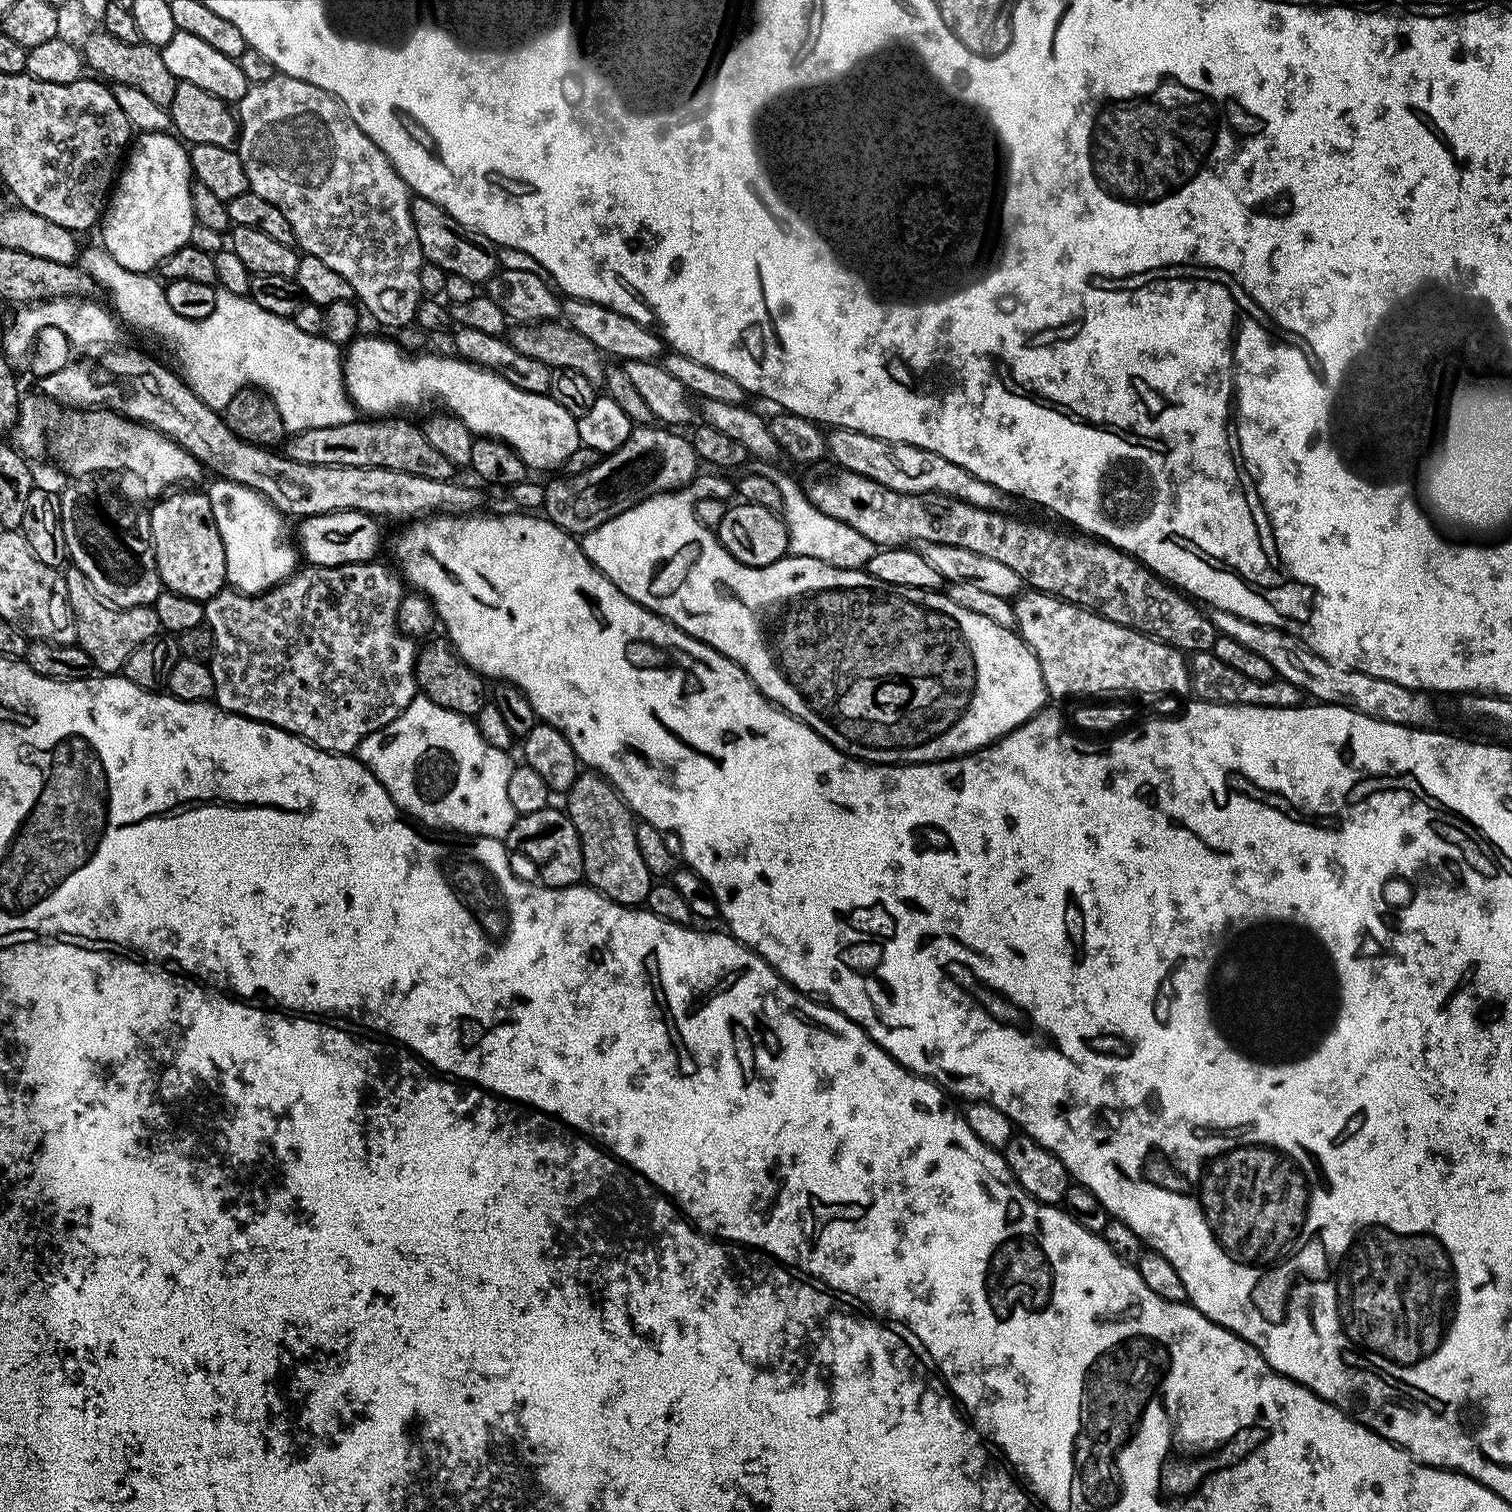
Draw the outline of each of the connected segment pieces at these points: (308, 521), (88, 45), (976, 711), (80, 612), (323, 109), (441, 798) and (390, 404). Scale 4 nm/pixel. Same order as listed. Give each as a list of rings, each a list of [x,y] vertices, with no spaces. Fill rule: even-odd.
[[[331,512],[306,516],[299,521],[300,529],[295,529],[294,536],[298,541],[298,552],[304,556],[309,565],[317,568],[346,566],[347,564],[366,564],[377,559],[384,532],[380,529],[381,521],[364,512]]]
[[[96,30],[82,43],[82,55],[87,71],[95,74],[101,81],[111,82],[113,85],[134,86],[134,90],[142,90],[142,94],[148,95],[163,108],[170,107],[174,102],[174,90],[178,81],[174,74],[170,74],[166,62],[162,62],[160,49],[152,47],[151,44],[118,42],[118,38],[103,30]]]
[[[700,474],[700,475],[697,475],[697,477],[696,477],[696,479],[695,479],[695,480],[693,480],[693,481],[692,481],[692,483],[691,483],[691,484],[689,484],[689,485],[688,485],[688,487],[687,487],[687,489],[686,489],[686,492],[687,492],[687,494],[661,494],[661,495],[659,495],[659,496],[651,496],[651,497],[650,497],[650,498],[646,498],[646,499],[645,499],[645,500],[644,500],[644,501],[642,501],[642,503],[640,503],[640,504],[635,504],[635,506],[633,506],[633,507],[632,507],[632,508],[631,508],[631,509],[630,509],[630,510],[626,510],[626,511],[625,511],[625,512],[623,512],[623,513],[622,513],[622,514],[618,514],[618,515],[617,515],[617,516],[615,516],[615,517],[614,517],[614,518],[610,518],[610,519],[609,519],[609,520],[608,520],[608,521],[607,521],[607,522],[606,522],[606,523],[605,523],[605,524],[603,524],[603,525],[602,525],[602,526],[598,526],[598,527],[597,527],[597,528],[596,528],[596,529],[595,529],[595,530],[593,530],[593,532],[588,532],[588,533],[587,533],[587,534],[586,534],[586,535],[585,535],[585,536],[583,536],[583,538],[582,538],[582,547],[583,547],[583,549],[584,549],[584,553],[585,553],[585,554],[586,554],[586,558],[590,558],[590,562],[591,562],[591,563],[592,563],[592,564],[593,564],[593,565],[594,565],[594,566],[595,566],[595,567],[596,567],[596,569],[598,569],[598,570],[599,570],[599,572],[600,572],[600,573],[601,573],[601,574],[603,574],[603,576],[605,576],[605,577],[606,577],[606,578],[610,578],[610,582],[614,582],[614,586],[618,586],[618,590],[622,590],[622,591],[623,591],[623,592],[625,592],[625,594],[626,594],[626,595],[628,595],[628,597],[629,597],[629,598],[631,598],[631,600],[633,600],[633,601],[634,601],[634,602],[638,602],[638,603],[639,603],[639,604],[641,604],[641,606],[642,606],[642,607],[644,607],[644,608],[649,608],[649,610],[651,610],[651,611],[652,611],[652,612],[656,612],[656,613],[657,613],[657,614],[658,614],[658,615],[659,615],[659,616],[661,616],[661,618],[663,618],[663,619],[664,619],[664,620],[668,620],[668,621],[670,621],[670,623],[672,623],[672,624],[673,624],[673,625],[674,625],[674,626],[678,626],[678,627],[679,627],[679,628],[680,628],[680,629],[682,629],[682,631],[683,631],[683,632],[685,632],[685,633],[686,633],[686,634],[690,634],[690,635],[691,635],[691,636],[692,636],[692,637],[693,637],[693,638],[695,638],[695,639],[696,639],[696,640],[700,640],[700,641],[701,641],[701,642],[703,642],[703,643],[704,643],[704,644],[705,644],[705,645],[706,645],[706,646],[710,646],[710,647],[711,647],[711,648],[713,648],[713,649],[714,649],[714,650],[718,650],[718,651],[719,651],[719,652],[721,652],[721,654],[723,654],[723,655],[724,655],[724,656],[725,656],[725,657],[726,657],[726,658],[730,658],[730,659],[731,659],[731,660],[732,660],[732,661],[734,661],[734,663],[736,663],[736,664],[737,664],[737,665],[738,665],[738,667],[740,667],[740,668],[741,668],[741,670],[743,670],[743,671],[744,671],[744,673],[746,673],[746,675],[748,675],[748,676],[749,676],[749,678],[750,678],[750,679],[752,679],[752,681],[753,681],[753,682],[754,682],[754,686],[755,686],[755,687],[756,687],[756,689],[758,689],[758,691],[759,691],[759,692],[761,692],[761,694],[763,694],[763,695],[764,695],[764,696],[765,696],[765,698],[766,698],[766,699],[767,699],[767,700],[770,700],[770,701],[772,701],[772,703],[773,703],[773,704],[775,704],[775,705],[776,705],[776,707],[777,707],[777,708],[783,708],[783,709],[784,709],[784,711],[785,711],[785,712],[789,712],[789,714],[791,714],[791,716],[796,716],[796,717],[798,717],[798,718],[799,718],[799,719],[800,719],[800,721],[802,721],[802,723],[804,723],[804,724],[808,724],[808,725],[809,725],[809,726],[810,726],[810,727],[811,727],[811,728],[813,728],[813,729],[814,729],[814,731],[816,731],[816,732],[817,732],[817,734],[818,734],[818,735],[820,735],[820,736],[821,736],[821,738],[822,738],[822,739],[824,739],[824,740],[829,740],[829,742],[831,742],[831,744],[833,744],[833,745],[834,745],[834,747],[836,747],[836,749],[838,749],[838,751],[840,751],[840,752],[845,752],[845,753],[846,753],[846,754],[847,754],[847,756],[848,756],[848,757],[849,757],[849,758],[855,758],[855,759],[857,759],[857,760],[862,760],[862,761],[865,761],[865,762],[867,762],[867,763],[870,763],[870,764],[929,764],[929,762],[930,762],[930,761],[931,761],[931,760],[950,760],[950,759],[952,759],[952,757],[954,757],[954,756],[967,756],[967,755],[968,755],[968,753],[970,753],[970,752],[977,752],[977,751],[978,751],[978,749],[980,749],[980,748],[986,748],[986,747],[988,747],[988,745],[989,745],[989,744],[994,744],[994,743],[996,743],[996,741],[997,741],[997,740],[999,740],[999,739],[1000,739],[1000,737],[1002,737],[1002,736],[1004,736],[1004,735],[1006,735],[1006,734],[1007,734],[1007,732],[1012,732],[1012,731],[1013,731],[1013,730],[1015,730],[1015,729],[1016,729],[1016,728],[1017,728],[1017,727],[1018,727],[1018,726],[1022,726],[1022,725],[1023,725],[1023,724],[1024,724],[1024,723],[1026,723],[1026,722],[1027,722],[1027,721],[1028,721],[1028,719],[1029,719],[1029,718],[1031,718],[1031,716],[1032,716],[1032,715],[1033,715],[1033,714],[1034,714],[1034,713],[1035,713],[1035,712],[1038,712],[1038,711],[1040,711],[1040,709],[1041,709],[1041,708],[1043,708],[1043,707],[1045,707],[1045,704],[1046,704],[1046,701],[1047,701],[1047,700],[1048,700],[1048,699],[1049,699],[1049,694],[1048,694],[1048,691],[1047,691],[1047,690],[1046,690],[1046,686],[1045,686],[1045,685],[1044,685],[1044,679],[1043,679],[1043,678],[1042,678],[1042,670],[1041,670],[1041,669],[1040,669],[1040,663],[1039,663],[1039,662],[1038,662],[1038,658],[1037,658],[1037,657],[1036,657],[1036,656],[1035,656],[1035,654],[1034,654],[1034,653],[1032,653],[1032,651],[1031,651],[1031,650],[1029,650],[1029,648],[1028,648],[1028,646],[1027,646],[1027,644],[1025,644],[1025,643],[1024,643],[1024,641],[1023,641],[1023,640],[1021,640],[1021,639],[1020,639],[1020,637],[1019,637],[1019,635],[1017,635],[1017,633],[1016,633],[1016,632],[1015,632],[1015,631],[1013,631],[1013,629],[1011,629],[1011,628],[999,628],[999,627],[998,627],[998,626],[994,626],[994,622],[990,622],[990,618],[982,618],[982,614],[970,614],[970,610],[962,610],[962,606],[954,606],[954,602],[950,602],[950,598],[949,598],[949,597],[948,597],[948,595],[947,595],[947,594],[945,594],[945,593],[944,593],[944,592],[943,592],[943,591],[940,591],[940,590],[929,590],[929,589],[926,589],[926,588],[907,588],[907,587],[906,587],[906,586],[890,586],[890,582],[878,582],[878,578],[874,578],[874,577],[873,577],[873,576],[872,576],[872,575],[870,575],[870,574],[869,574],[869,573],[868,573],[868,571],[867,571],[867,570],[861,570],[861,569],[858,569],[858,568],[835,568],[835,567],[834,567],[834,566],[830,566],[830,565],[829,565],[829,564],[827,564],[827,563],[826,563],[826,562],[818,562],[818,558],[806,558],[806,557],[805,557],[805,556],[793,556],[793,555],[791,555],[791,554],[789,554],[789,555],[787,555],[787,556],[783,556],[783,557],[782,557],[782,558],[781,558],[781,560],[779,560],[779,561],[778,561],[778,562],[774,562],[774,563],[773,563],[773,564],[771,564],[771,565],[770,565],[770,566],[762,566],[762,567],[761,567],[761,568],[751,568],[751,567],[750,567],[750,566],[746,566],[746,565],[745,565],[745,564],[743,564],[743,563],[742,563],[742,562],[738,562],[738,561],[737,561],[737,560],[736,560],[736,559],[735,559],[735,558],[733,558],[733,556],[731,556],[731,554],[729,554],[729,553],[728,553],[728,551],[727,551],[727,550],[726,550],[726,549],[724,549],[724,547],[723,547],[723,546],[722,546],[722,545],[721,545],[721,544],[720,544],[720,541],[719,541],[719,539],[718,539],[718,537],[717,537],[717,535],[716,535],[716,533],[715,533],[715,531],[713,531],[713,529],[711,529],[711,528],[707,528],[707,527],[706,527],[706,526],[702,526],[702,522],[698,522],[698,514],[697,514],[697,513],[696,513],[696,500],[695,500],[695,499],[693,499],[693,498],[699,498],[699,497],[702,497],[702,496],[717,496],[717,497],[718,497],[718,498],[719,498],[719,500],[722,500],[722,501],[727,501],[727,500],[728,500],[728,499],[729,499],[729,497],[728,497],[728,495],[730,495],[730,494],[731,494],[731,495],[733,495],[733,492],[734,492],[734,484],[733,484],[733,481],[732,481],[732,480],[731,480],[731,479],[730,479],[730,480],[729,480],[729,481],[728,481],[728,480],[727,480],[727,478],[726,478],[726,477],[724,477],[724,476],[727,476],[727,475],[724,475],[724,474],[708,474],[708,475],[712,475],[712,476],[704,476],[704,474]]]
[[[74,567],[64,572],[64,581],[76,623],[76,643],[82,650],[86,650],[86,654],[90,654],[90,662],[97,673],[123,673],[126,658],[130,658],[130,654],[134,654],[142,642],[150,642],[150,638],[161,635],[155,607],[143,604],[133,608],[117,608],[107,600],[100,599],[94,586],[90,586],[86,574]]]
[[[277,74],[274,78],[270,78],[270,82],[253,84],[249,87],[248,92],[238,102],[238,123],[241,127],[238,151],[242,158],[242,166],[246,166],[248,187],[254,194],[258,194],[258,198],[266,198],[266,202],[274,202],[274,206],[278,206],[282,214],[286,214],[286,222],[290,222],[290,230],[294,230],[299,251],[314,258],[322,258],[322,262],[326,262],[330,270],[342,274],[342,278],[350,282],[355,299],[362,305],[363,311],[367,315],[369,312],[378,323],[385,324],[388,328],[404,328],[408,323],[413,323],[422,299],[418,274],[426,263],[418,242],[418,230],[414,226],[412,217],[414,196],[408,184],[394,170],[390,158],[386,158],[386,154],[382,154],[382,150],[378,150],[378,146],[374,146],[374,142],[370,142],[370,138],[362,134],[362,130],[358,130],[358,122],[354,122],[354,118],[343,104],[326,90],[318,86],[310,86],[310,82]]]
[[[422,694],[416,695],[410,706],[406,706],[402,714],[394,718],[394,722],[366,737],[358,749],[360,763],[376,775],[400,811],[413,821],[453,834],[489,836],[498,841],[507,837],[517,818],[514,806],[510,806],[510,798],[506,795],[506,785],[510,782],[514,767],[514,760],[510,757],[508,752],[490,746],[490,742],[482,738],[475,719],[454,710],[446,710]]]
[[[364,336],[352,341],[350,351],[352,351],[352,364],[350,360],[350,387],[348,388],[348,397],[351,398],[353,405],[361,413],[367,414],[372,418],[388,418],[393,414],[404,414],[408,412],[416,412],[419,408],[424,408],[427,404],[432,404],[435,400],[440,400],[441,409],[447,410],[451,415],[459,418],[470,429],[473,437],[487,438],[489,440],[503,440],[522,458],[522,462],[529,470],[536,468],[557,468],[565,464],[570,458],[570,454],[574,454],[574,450],[581,447],[580,439],[578,438],[578,426],[576,425],[577,417],[571,416],[565,408],[558,406],[558,402],[553,400],[548,394],[530,394],[526,390],[518,390],[518,386],[514,386],[510,382],[506,382],[506,378],[502,378],[498,374],[494,374],[489,368],[482,368],[479,364],[471,364],[469,360],[461,360],[455,354],[449,356],[411,356],[408,352],[403,352],[398,345],[392,340],[383,340],[380,336]]]

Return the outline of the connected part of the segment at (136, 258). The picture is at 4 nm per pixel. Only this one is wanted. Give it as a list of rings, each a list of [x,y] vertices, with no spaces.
[[[142,132],[131,141],[126,163],[119,173],[118,183],[111,193],[102,217],[102,246],[112,255],[114,262],[129,266],[159,266],[167,256],[174,254],[193,239],[192,228],[197,227],[197,222],[192,209],[194,177],[188,154],[189,149],[175,135],[168,132]]]

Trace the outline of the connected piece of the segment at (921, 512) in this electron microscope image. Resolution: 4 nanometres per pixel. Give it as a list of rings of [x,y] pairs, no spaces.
[[[837,467],[835,471],[824,472],[821,476],[803,477],[802,487],[806,498],[818,510],[822,510],[822,514],[838,518],[838,522],[846,522],[846,526],[858,530],[862,538],[870,538],[870,542],[877,546],[908,546],[913,542],[962,546],[962,550],[974,550],[974,554],[986,554],[986,558],[995,558],[1005,566],[1010,566],[1010,570],[1015,570],[1018,578],[1022,578],[1029,589],[1077,604],[1079,608],[1085,608],[1087,612],[1098,614],[1118,626],[1132,628],[1145,636],[1155,636],[1157,640],[1164,641],[1172,648],[1179,648],[1185,654],[1212,651],[1218,633],[1209,613],[1204,613],[1205,609],[1193,603],[1185,593],[1144,567],[1135,556],[1120,551],[1113,544],[1106,544],[1087,534],[1067,536],[1048,524],[1039,524],[1036,520],[1019,520],[1016,516],[1004,516],[1008,514],[1000,510],[970,506],[949,496],[902,494],[898,490],[890,490],[890,486],[882,486],[882,482],[874,482],[862,474],[848,472],[842,467]]]

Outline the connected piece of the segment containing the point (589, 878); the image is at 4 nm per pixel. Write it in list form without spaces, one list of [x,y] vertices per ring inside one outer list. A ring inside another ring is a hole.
[[[584,770],[566,794],[566,811],[582,846],[584,880],[597,892],[619,904],[640,906],[645,903],[654,883],[652,871],[642,862],[638,850],[637,821],[628,803],[608,779],[598,772]]]

